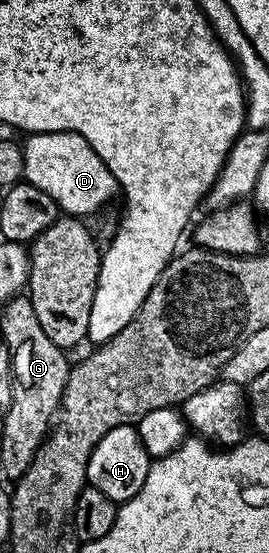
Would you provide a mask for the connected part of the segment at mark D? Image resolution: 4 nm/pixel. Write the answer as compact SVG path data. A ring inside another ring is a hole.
M36 132L25 137L24 154L25 183L44 190L52 202L56 202L65 215L87 218L97 208L108 203L120 189L112 170L104 166L100 154L88 146L88 142L75 132Z

